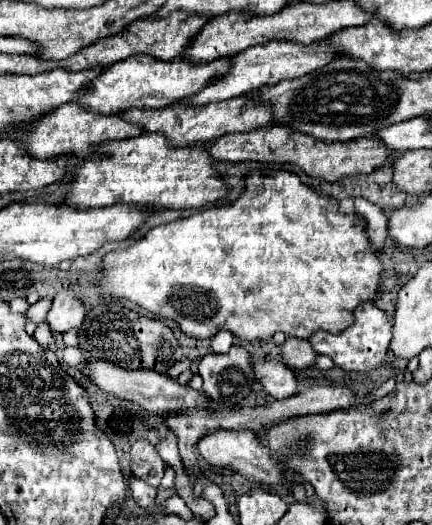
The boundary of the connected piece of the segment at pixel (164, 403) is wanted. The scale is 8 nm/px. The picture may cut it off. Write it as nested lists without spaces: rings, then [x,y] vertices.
[[[87,358],[87,364],[89,364],[89,378],[93,384],[97,384],[105,392],[113,392],[115,396],[119,396],[123,400],[139,404],[141,408],[145,408],[151,414],[167,416],[167,412],[183,412],[183,408],[203,408],[203,410],[211,408],[209,406],[211,400],[207,400],[205,392],[183,386],[171,376],[165,376],[165,374],[159,374],[153,370],[125,370],[111,362],[95,360],[95,358]]]

